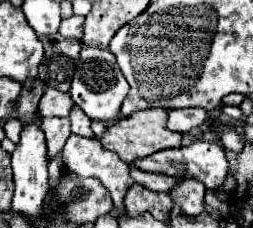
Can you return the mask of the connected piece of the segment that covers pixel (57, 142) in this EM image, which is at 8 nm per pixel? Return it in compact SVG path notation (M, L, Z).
M49 117L41 121L41 129L45 133L47 153L51 159L63 149L67 137L71 135L71 123L67 123L67 117Z

